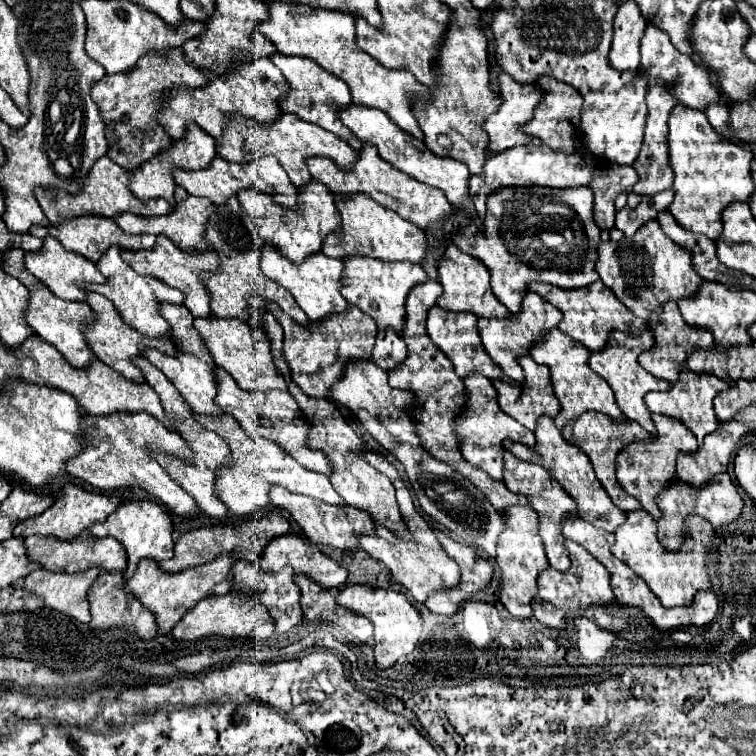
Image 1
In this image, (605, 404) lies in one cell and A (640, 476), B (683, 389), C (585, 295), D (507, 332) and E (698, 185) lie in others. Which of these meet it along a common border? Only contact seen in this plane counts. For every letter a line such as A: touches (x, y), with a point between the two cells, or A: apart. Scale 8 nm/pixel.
A: apart
B: apart
C: touches (574, 339)
D: touches (541, 340)
E: apart

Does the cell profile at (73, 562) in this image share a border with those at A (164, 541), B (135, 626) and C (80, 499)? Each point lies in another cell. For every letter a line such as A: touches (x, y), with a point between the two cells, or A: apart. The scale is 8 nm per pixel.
A: touches (113, 539)
B: touches (111, 572)
C: touches (56, 538)

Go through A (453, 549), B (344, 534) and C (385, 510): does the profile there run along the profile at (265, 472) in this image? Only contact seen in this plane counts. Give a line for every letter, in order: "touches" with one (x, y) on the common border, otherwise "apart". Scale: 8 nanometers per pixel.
A: apart
B: touches (301, 495)
C: touches (341, 497)

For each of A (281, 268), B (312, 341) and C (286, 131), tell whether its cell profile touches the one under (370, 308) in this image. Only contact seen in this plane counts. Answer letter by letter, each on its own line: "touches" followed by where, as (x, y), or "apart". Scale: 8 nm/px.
A: touches (342, 286)
B: touches (366, 315)
C: apart

